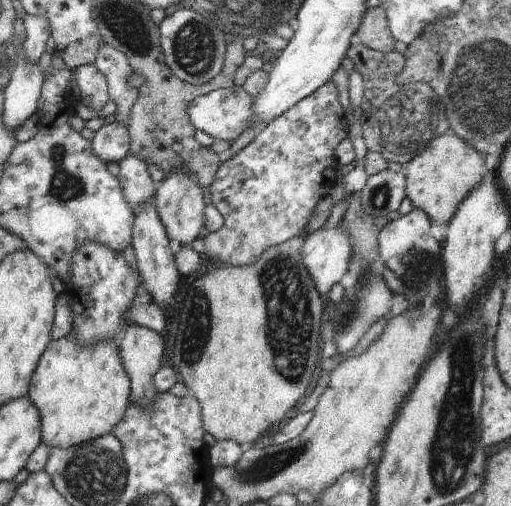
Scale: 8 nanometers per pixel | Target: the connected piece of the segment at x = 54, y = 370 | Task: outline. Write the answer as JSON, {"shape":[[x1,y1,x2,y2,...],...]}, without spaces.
{"shape":[[69,333,58,340,51,340,40,357,32,375,27,397,37,407,41,418,41,444,49,449,69,449,111,434,121,421,129,405,130,379,122,364,117,341,98,342,95,346,80,346]]}

